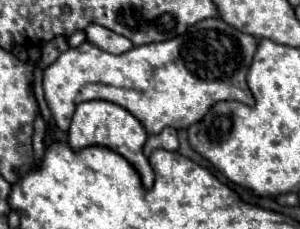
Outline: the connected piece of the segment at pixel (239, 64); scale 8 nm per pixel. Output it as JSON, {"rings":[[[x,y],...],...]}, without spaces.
{"rings":[[[206,18],[198,24],[194,24],[182,36],[176,36],[176,38],[160,42],[160,44],[134,46],[132,50],[118,54],[118,56],[96,48],[92,42],[82,42],[80,46],[68,48],[66,52],[62,52],[56,58],[56,62],[52,62],[48,68],[44,68],[44,76],[42,76],[44,98],[52,112],[56,126],[62,132],[68,132],[68,126],[70,126],[76,106],[80,102],[88,102],[88,100],[108,100],[108,102],[114,102],[114,104],[126,108],[144,124],[148,134],[160,134],[166,126],[188,128],[190,124],[198,122],[216,102],[236,100],[236,102],[242,102],[248,106],[254,104],[254,96],[252,96],[250,88],[246,86],[246,74],[252,64],[256,46],[258,46],[258,42],[254,36],[232,28],[230,24],[226,24],[220,18]]]}

